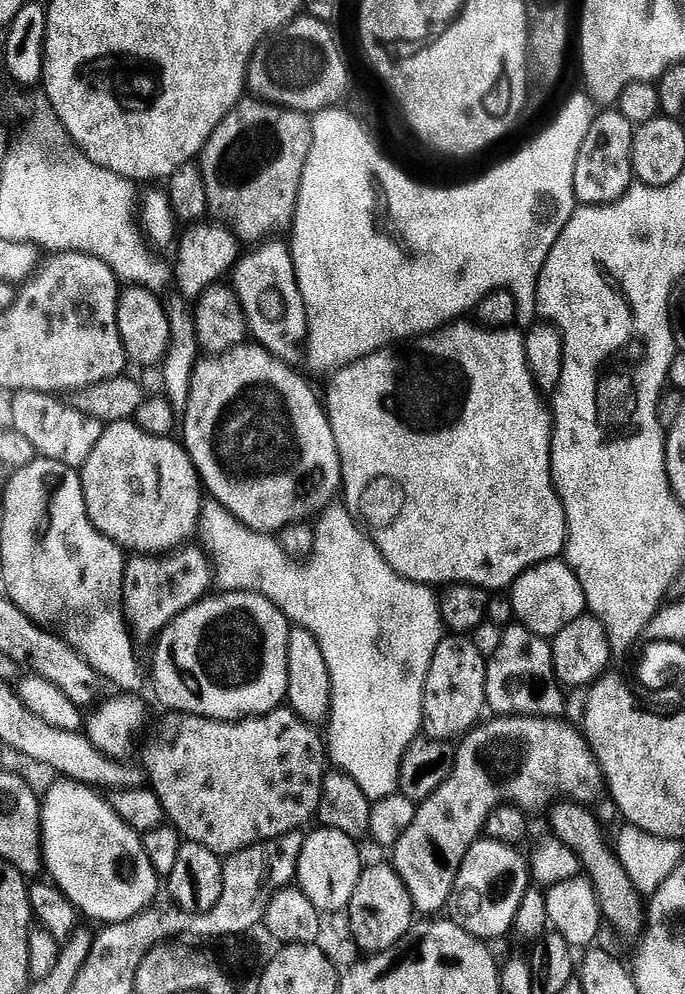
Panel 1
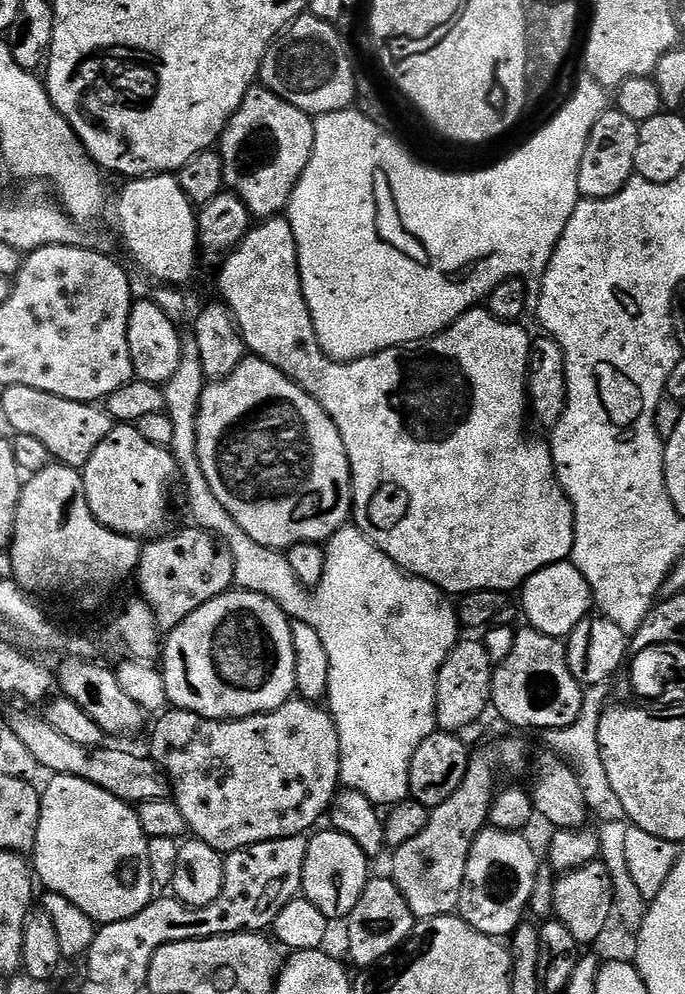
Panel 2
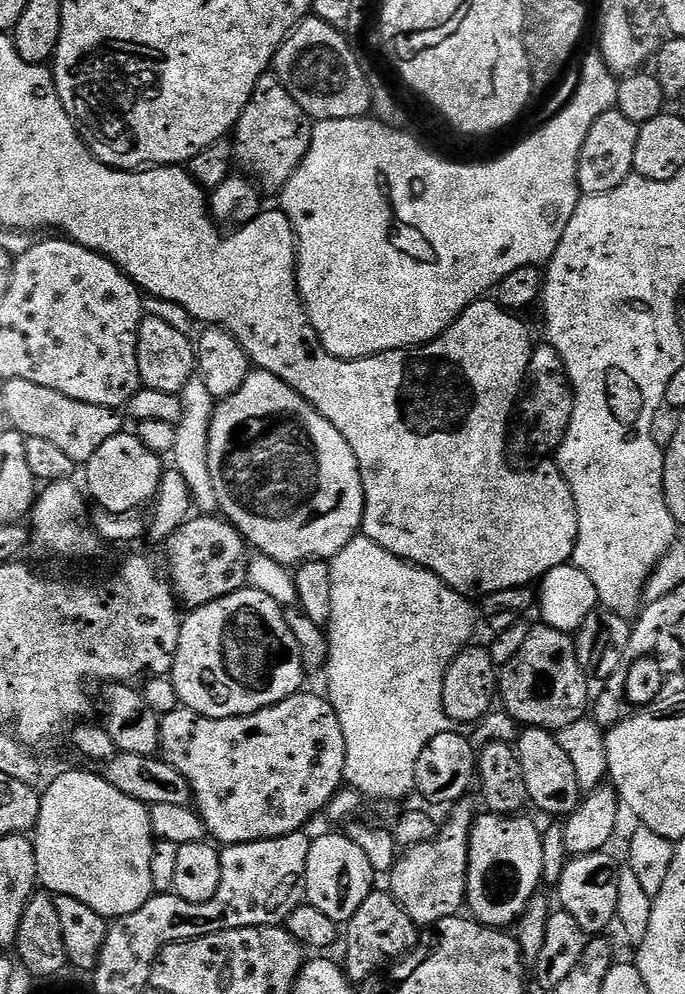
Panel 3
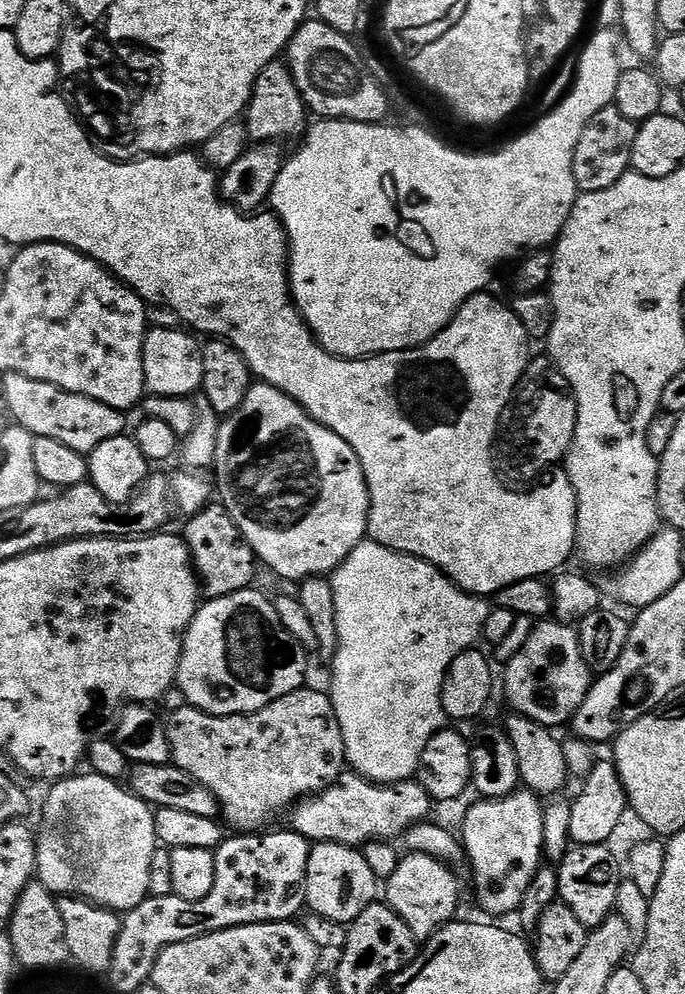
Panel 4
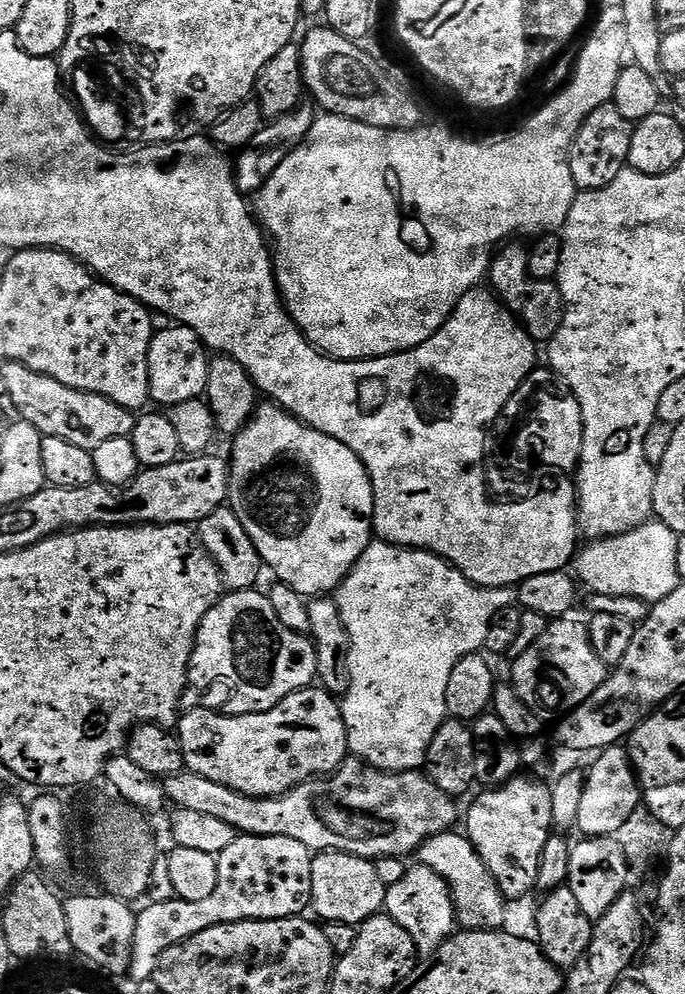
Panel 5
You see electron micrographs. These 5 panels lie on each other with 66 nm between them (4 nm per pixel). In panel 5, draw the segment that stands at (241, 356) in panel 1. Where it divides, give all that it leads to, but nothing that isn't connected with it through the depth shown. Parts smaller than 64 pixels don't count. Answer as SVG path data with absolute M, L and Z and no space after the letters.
M264 402L252 413L252 419L248 425L234 437L231 441L232 456L230 455L230 475L228 477L228 504L238 514L238 522L246 526L246 534L254 542L258 550L261 561L270 571L276 575L275 579L279 583L290 586L290 590L298 590L298 594L305 598L315 598L317 596L327 596L335 593L339 589L340 583L350 574L350 570L362 558L366 546L372 543L374 533L372 530L372 517L376 515L376 495L372 489L372 479L366 470L366 466L361 462L360 456L350 450L338 438L330 438L330 434L322 434L318 430L311 428L309 424L304 424L297 416L291 416L285 408L279 404Z

